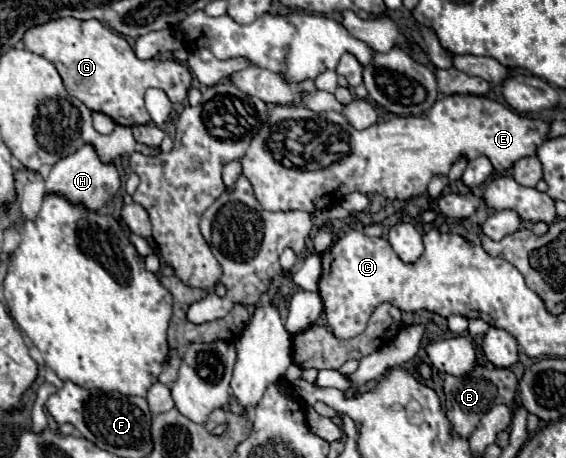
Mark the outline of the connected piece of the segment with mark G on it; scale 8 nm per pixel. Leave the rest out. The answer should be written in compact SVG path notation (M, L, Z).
M60 17L60 21L46 21L28 29L22 43L28 51L46 57L60 73L66 91L80 99L88 109L102 111L118 125L144 125L150 115L144 107L144 93L148 87L158 87L166 91L172 103L182 103L192 85L192 73L186 65L166 59L142 61L136 57L134 49L126 39L110 31L100 21L76 21L74 17Z

